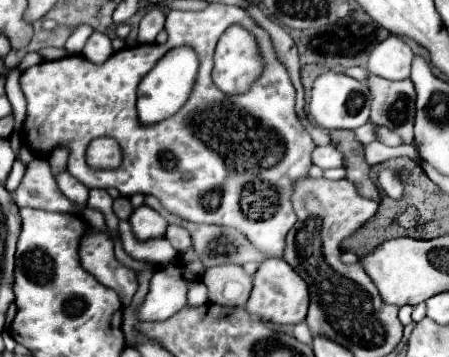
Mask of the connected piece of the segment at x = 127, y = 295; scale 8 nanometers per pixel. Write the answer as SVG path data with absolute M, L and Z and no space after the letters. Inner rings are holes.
M95 231L89 233L87 237L83 237L81 241L81 263L83 267L93 273L93 277L97 281L101 281L103 285L115 289L119 293L119 299L125 307L131 305L131 299L139 287L137 281L137 271L125 267L113 253L113 241Z

